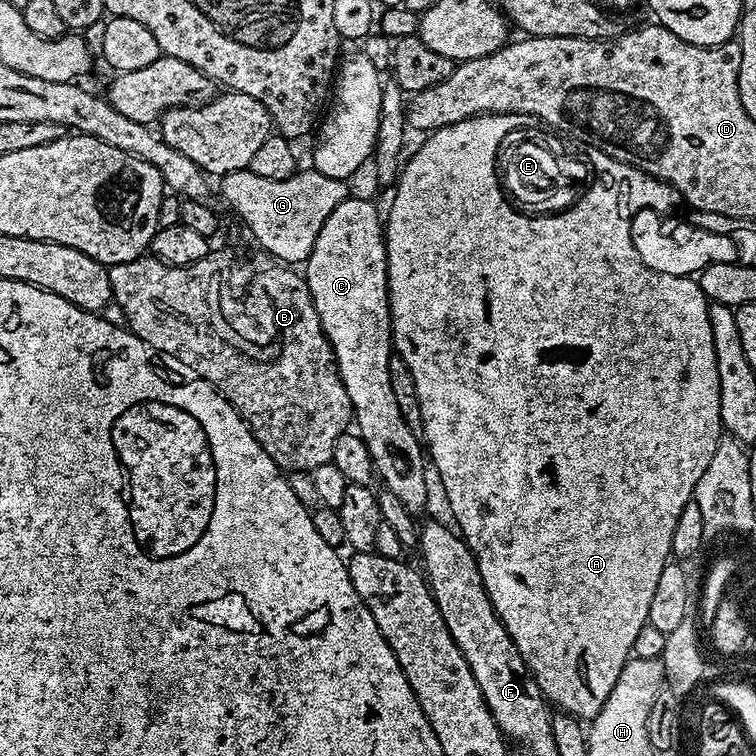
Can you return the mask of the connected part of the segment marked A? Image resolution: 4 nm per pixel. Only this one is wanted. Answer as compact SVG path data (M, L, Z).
M489 114L489 115L486 115L486 116L471 116L471 117L470 117L470 118L466 118L466 119L465 119L465 120L463 120L463 121L462 121L462 122L454 122L454 123L453 123L453 124L451 124L451 125L450 125L450 126L446 126L446 127L445 127L445 128L437 128L437 129L436 129L436 131L435 131L435 132L433 132L433 133L431 133L431 135L429 135L429 136L428 136L428 137L427 137L427 139L425 139L425 140L428 140L428 141L426 141L426 142L425 142L425 144L424 144L424 145L422 145L422 146L421 146L421 148L420 148L420 149L418 149L418 150L417 150L417 152L416 152L416 153L414 153L414 154L413 154L413 156L412 156L412 157L410 157L410 158L409 158L409 156L408 156L408 157L407 157L407 160L406 160L406 163L405 163L405 164L404 164L404 165L403 165L403 168L402 168L402 171L401 171L401 172L400 172L400 173L399 173L399 177L398 177L398 183L397 183L397 184L396 184L396 185L395 185L395 188L394 188L394 191L395 191L395 190L396 190L396 197L394 197L394 198L393 198L393 200L392 200L392 209L390 209L390 210L389 210L389 212L386 212L386 243L387 243L387 246L388 246L388 309L389 309L389 310L391 310L391 312L392 312L392 347L393 347L393 349L394 349L394 352L395 352L395 355L398 355L398 356L400 356L400 357L401 357L401 358L403 358L403 360L404 360L404 361L405 361L405 362L406 362L406 366L410 366L410 374L414 374L414 382L415 382L415 383L416 383L416 397L417 397L417 398L418 398L418 402L419 402L419 403L420 403L420 409L421 409L421 410L422 410L422 422L423 422L423 423L424 423L424 434L423 434L423 437L422 437L422 440L423 440L423 443L424 443L424 444L425 444L425 445L426 445L426 452L427 452L427 455L428 455L428 456L429 456L429 457L430 457L430 464L431 464L431 467L432 467L432 464L433 464L433 466L434 466L434 467L436 467L436 472L437 472L437 474L438 474L438 475L440 475L440 484L441 484L441 486L442 486L442 487L444 487L444 496L445 496L445 498L446 498L446 499L448 499L448 508L449 508L449 510L450 510L450 511L452 511L452 516L453 516L453 518L454 518L454 519L456 519L456 524L457 524L457 525L456 525L456 524L455 524L455 527L456 527L456 528L457 528L457 529L458 529L458 532L459 532L459 535L460 535L460 536L461 536L461 537L462 537L462 538L463 538L463 539L464 539L464 541L465 541L465 542L467 542L467 543L468 543L468 548L469 548L469 549L470 549L470 551L472 551L472 552L473 552L473 553L474 553L474 555L475 555L475 556L476 556L476 565L477 565L477 566L478 566L478 570L479 570L479 571L480 571L480 582L481 582L481 584L483 584L483 585L484 585L484 592L485 592L485 593L486 593L486 594L487 594L487 595L488 595L488 597L489 597L489 598L490 598L490 602L491 602L491 603L492 603L492 608L493 608L493 610L495 610L495 612L496 612L496 616L497 616L497 618L498 618L498 619L500 619L500 621L501 621L501 622L502 622L502 626L503 626L503 627L504 627L504 629L505 629L505 630L507 630L507 632L508 632L508 633L509 633L509 634L510 634L510 638L511 638L511 639L512 639L512 641L513 641L513 642L514 642L514 646L518 646L518 654L522 654L522 658L523 658L523 659L524 659L524 661L525 661L525 662L526 662L526 666L527 666L527 667L528 667L528 670L529 670L529 672L531 672L531 673L532 673L532 676L533 676L533 677L534 677L534 679L535 679L535 680L536 680L536 685L537 685L537 686L539 686L539 688L540 688L540 689L541 689L541 690L542 690L542 694L543 694L543 695L544 695L544 699L545 699L545 700L547 700L547 701L548 701L548 703L549 703L549 705L552 705L552 706L555 706L555 707L556 707L556 708L557 708L557 709L559 709L559 711L560 711L560 712L561 712L561 713L568 713L568 714L569 714L569 715L571 715L571 716L574 716L574 717L577 717L577 718L579 718L579 719L580 719L580 720L581 720L581 721L584 721L584 722L588 722L588 721L591 721L591 719L592 719L592 717L593 717L593 716L597 716L597 715L598 715L598 713L599 713L599 712L600 712L600 711L601 711L601 710L602 710L602 706L603 706L603 705L604 705L604 703L605 703L605 702L606 702L606 698L610 698L610 690L614 690L614 682L618 682L618 674L622 674L622 670L623 670L623 669L624 669L624 665L625 665L625 664L627 664L627 663L628 663L628 661L629 661L629 659L630 659L630 657L631 657L631 656L632 656L632 655L633 655L633 653L632 653L632 647L633 647L633 646L634 646L634 640L635 640L635 638L636 638L636 637L637 637L637 635L638 635L638 632L639 632L639 630L641 630L641 629L642 629L642 628L643 628L643 626L645 626L645 624L647 624L647 622L648 622L648 611L649 611L649 610L650 610L650 598L654 598L654 586L658 586L658 578L659 578L659 577L660 577L660 575L661 575L661 574L662 574L662 570L663 570L663 569L664 569L664 568L665 568L665 567L666 567L666 566L667 566L667 565L668 565L668 563L669 563L669 562L670 562L670 557L671 557L671 555L672 555L672 550L671 550L671 538L673 538L673 537L674 537L674 528L675 528L675 526L676 526L676 525L677 525L677 523L678 523L678 518L679 518L679 515L680 515L680 514L682 514L682 510L683 510L683 507L684 507L684 506L686 506L686 504L687 504L687 503L688 503L688 501L691 501L691 500L692 500L692 499L693 499L693 492L694 492L694 490L695 490L695 483L696 483L696 481L697 481L697 480L698 480L698 478L700 478L700 476L701 476L701 474L702 474L702 472L703 472L703 470L704 470L704 468L706 468L706 466L708 466L708 463L709 463L709 462L710 462L710 458L712 458L712 456L713 456L713 455L714 455L714 452L715 452L715 450L716 450L716 448L717 448L717 446L718 446L718 445L719 445L719 442L720 442L720 439L721 439L721 437L722 437L722 425L721 425L721 423L720 423L720 391L719 391L719 390L718 390L718 362L717 362L717 361L716 361L716 359L715 359L715 358L714 358L714 334L713 334L713 333L712 333L712 331L711 331L711 330L710 330L710 318L709 318L709 317L708 317L708 305L709 305L709 303L710 303L710 301L709 301L709 299L708 299L708 297L707 297L707 296L705 296L705 295L704 295L704 291L702 291L702 289L700 289L700 282L699 282L699 279L696 279L696 278L693 278L693 277L692 277L692 276L691 276L691 275L689 275L689 276L679 276L679 275L678 275L678 274L664 274L664 273L659 273L659 272L658 272L658 271L656 271L656 270L652 270L652 269L650 269L650 268L649 268L649 266L646 266L646 264L645 264L645 263L644 263L644 262L642 262L642 260L641 260L641 259L640 259L640 258L639 258L639 256L638 256L638 252L637 252L637 250L635 250L635 248L634 248L634 242L632 242L632 241L631 241L631 220L632 220L632 215L633 215L633 213L634 213L634 212L636 212L636 210L637 210L637 209L639 209L639 208L646 208L646 207L650 207L650 208L655 208L655 209L657 209L657 210L665 210L665 209L664 209L664 208L672 208L672 207L674 207L674 206L675 206L675 204L676 204L676 203L677 203L677 204L678 204L678 205L679 205L679 204L680 204L680 203L681 203L681 200L682 200L682 197L681 197L681 195L680 195L680 193L679 193L679 192L677 192L677 191L676 191L676 189L675 189L675 188L673 188L673 187L672 187L672 185L670 185L670 184L667 184L667 182L665 182L665 181L664 181L664 180L656 180L656 179L655 179L655 178L654 178L654 177L653 177L653 176L651 176L651 175L650 175L650 174L646 174L646 173L645 173L645 172L643 172L643 171L642 171L642 170L638 170L638 169L637 169L637 168L635 168L635 167L634 167L634 166L630 166L630 165L629 165L629 164L623 164L623 163L622 163L622 162L618 162L618 161L617 161L617 160L615 160L615 159L614 159L614 158L610 158L610 157L609 157L609 156L607 156L607 155L606 155L606 154L605 154L605 152L600 152L600 151L598 151L598 149L596 149L596 148L594 148L594 147L589 147L589 148L588 148L588 149L587 149L587 152L586 152L586 159L588 159L588 160L589 160L589 162L590 162L590 163L592 163L592 172L593 172L593 173L594 173L594 177L595 177L595 176L596 176L596 181L594 181L594 182L593 182L593 184L592 184L592 185L590 185L590 184L591 184L591 183L589 183L589 184L588 184L588 185L587 185L587 187L585 187L585 188L584 188L584 189L583 189L583 192L582 192L582 195L581 195L581 196L580 196L580 197L579 197L579 199L577 199L577 200L576 200L576 201L575 201L575 203L573 203L573 204L572 204L572 205L571 205L571 206L568 206L568 207L572 207L572 206L573 206L573 208L568 208L568 209L566 209L566 210L565 210L565 212L560 212L560 213L558 213L558 214L557 214L557 216L544 216L544 215L548 215L548 214L525 214L525 213L524 213L524 212L523 212L523 211L520 211L520 210L517 210L517 209L516 209L516 208L515 208L515 207L513 207L513 205L512 205L512 204L511 204L511 203L509 203L509 201L508 201L508 200L507 200L507 199L506 199L506 193L505 193L505 191L504 191L504 189L503 189L503 187L502 187L502 185L501 185L501 183L500 183L500 178L499 178L499 175L498 175L498 165L497 165L497 163L496 163L496 149L497 149L497 147L498 147L498 131L497 131L497 132L496 132L496 120L497 120L497 117L496 117L496 116L495 116L495 115L492 115L492 114Z

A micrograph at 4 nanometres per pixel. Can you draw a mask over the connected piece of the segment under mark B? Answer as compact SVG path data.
M228 248L221 252L209 251L208 255L202 257L200 261L188 265L168 264L167 261L157 259L152 254L139 256L136 260L113 264L108 268L108 277L112 287L112 299L122 306L126 314L126 327L129 332L133 332L143 344L147 344L153 353L161 352L164 356L169 356L172 360L177 360L184 368L189 368L192 374L199 379L206 381L222 393L226 402L234 406L234 410L248 424L249 430L254 434L254 438L270 454L270 458L285 473L307 472L312 473L318 466L332 463L334 454L334 442L343 432L349 431L353 423L352 403L346 394L346 386L342 382L340 372L336 368L336 355L332 349L332 344L328 340L328 335L322 330L322 322L318 318L318 310L314 306L314 298L308 289L308 281L303 275L300 276L295 267L285 266L277 262L267 254L260 256L232 256Z

